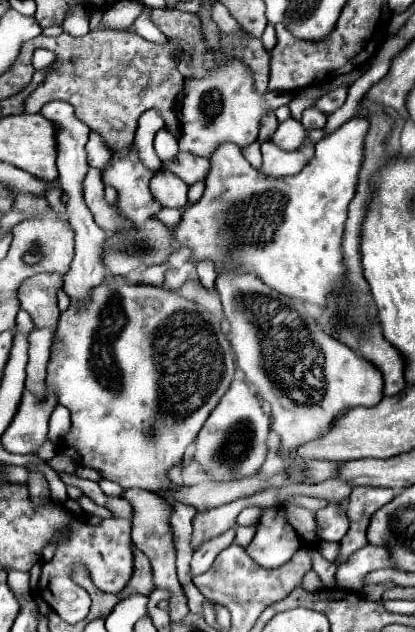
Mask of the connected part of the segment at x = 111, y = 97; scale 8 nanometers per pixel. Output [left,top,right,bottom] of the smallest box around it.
[22,30,184,152]

